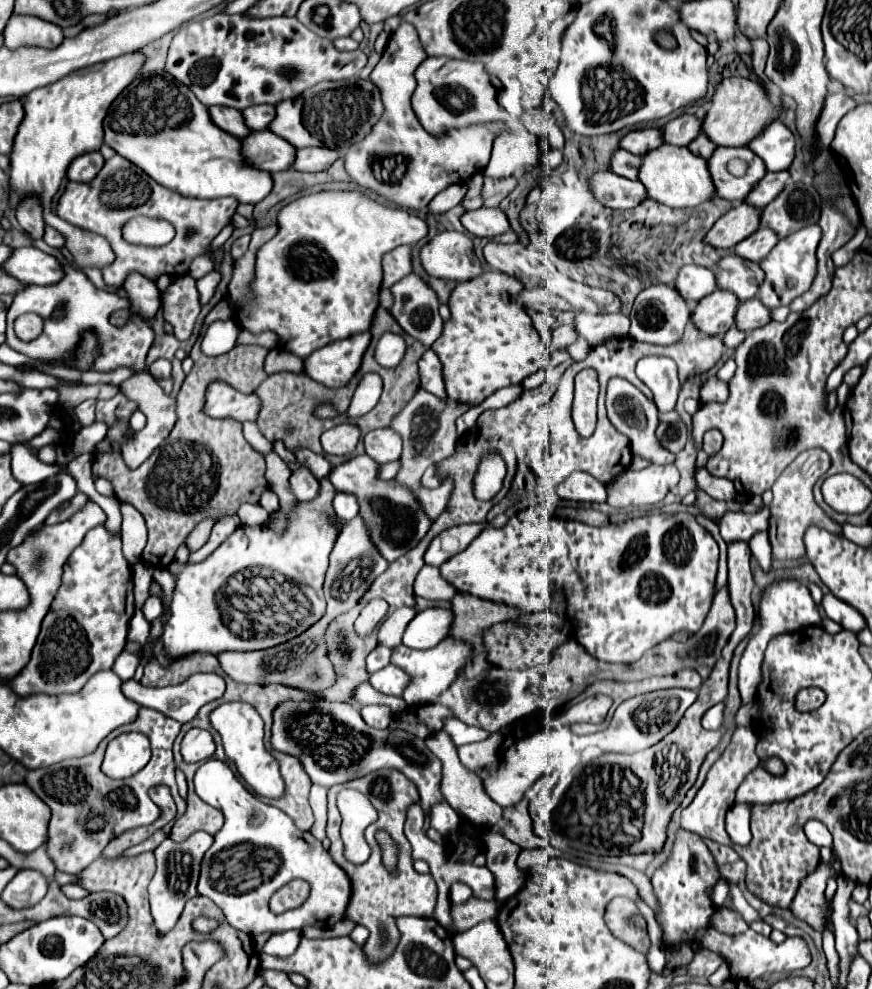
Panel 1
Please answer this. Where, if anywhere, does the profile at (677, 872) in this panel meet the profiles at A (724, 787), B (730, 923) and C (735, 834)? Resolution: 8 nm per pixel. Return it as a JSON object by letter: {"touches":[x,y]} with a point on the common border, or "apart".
{"A":{"touches":[692,832]},"B":{"touches":[712,916]},"C":"apart"}

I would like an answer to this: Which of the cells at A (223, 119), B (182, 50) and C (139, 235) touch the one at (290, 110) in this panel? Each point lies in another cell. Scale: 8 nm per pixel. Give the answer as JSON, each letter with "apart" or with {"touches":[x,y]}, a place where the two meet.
{"A":"apart","B":{"touches":[315,85]},"C":"apart"}

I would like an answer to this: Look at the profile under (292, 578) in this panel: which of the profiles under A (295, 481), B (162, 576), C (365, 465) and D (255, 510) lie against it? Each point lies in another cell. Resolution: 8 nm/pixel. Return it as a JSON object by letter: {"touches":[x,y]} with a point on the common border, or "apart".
{"A":{"touches":[313,497]},"B":{"touches":[173,588]},"C":{"touches":[331,483]},"D":{"touches":[256,525]}}

